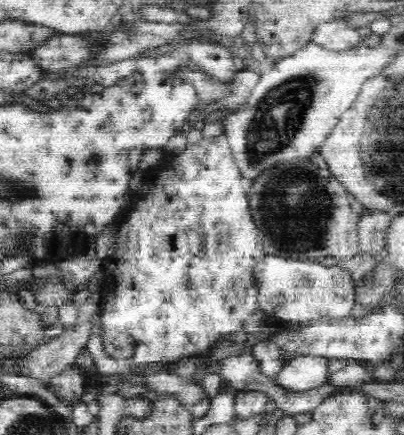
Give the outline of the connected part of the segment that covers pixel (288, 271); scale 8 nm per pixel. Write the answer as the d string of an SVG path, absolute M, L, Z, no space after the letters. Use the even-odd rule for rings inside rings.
M267 255L256 267L259 307L281 324L299 325L320 315L349 315L351 271L345 266L323 265L315 259Z

